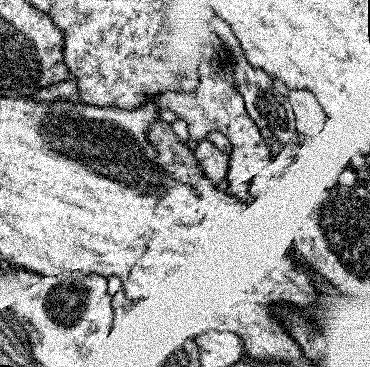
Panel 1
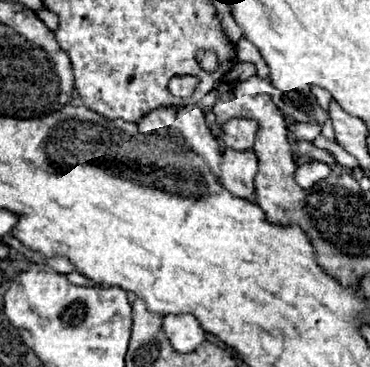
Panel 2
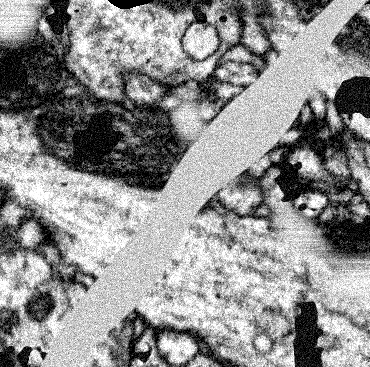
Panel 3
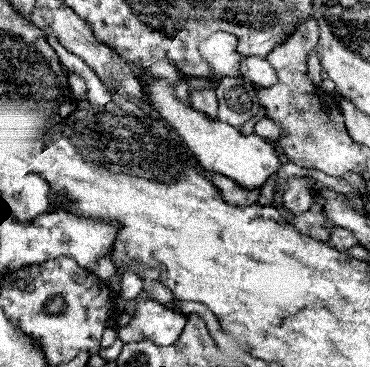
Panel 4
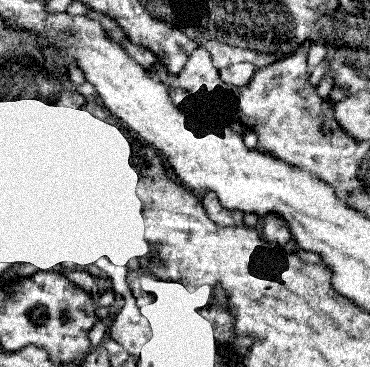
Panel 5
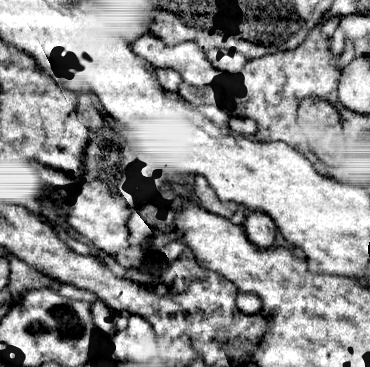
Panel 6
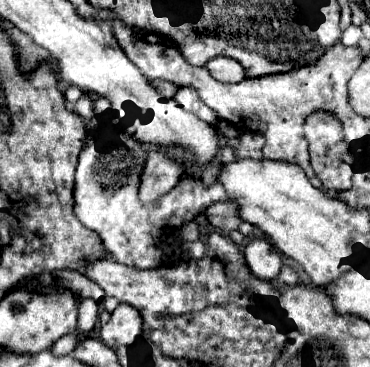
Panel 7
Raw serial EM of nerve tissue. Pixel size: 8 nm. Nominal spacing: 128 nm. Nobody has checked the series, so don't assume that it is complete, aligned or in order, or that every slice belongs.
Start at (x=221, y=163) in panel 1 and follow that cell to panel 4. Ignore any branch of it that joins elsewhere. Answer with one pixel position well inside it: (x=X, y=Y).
(x=232, y=195)

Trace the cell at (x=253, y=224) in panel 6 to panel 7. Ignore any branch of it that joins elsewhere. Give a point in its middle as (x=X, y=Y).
(x=265, y=262)

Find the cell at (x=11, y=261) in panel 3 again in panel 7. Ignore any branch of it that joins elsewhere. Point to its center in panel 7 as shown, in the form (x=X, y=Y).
(x=28, y=321)

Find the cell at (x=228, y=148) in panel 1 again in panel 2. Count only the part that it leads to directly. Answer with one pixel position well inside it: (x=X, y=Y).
(x=238, y=134)

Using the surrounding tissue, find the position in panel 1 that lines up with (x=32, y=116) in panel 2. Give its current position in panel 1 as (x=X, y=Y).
(x=17, y=100)

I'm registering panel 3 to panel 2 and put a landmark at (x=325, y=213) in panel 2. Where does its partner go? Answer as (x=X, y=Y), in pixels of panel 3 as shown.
(x=330, y=232)

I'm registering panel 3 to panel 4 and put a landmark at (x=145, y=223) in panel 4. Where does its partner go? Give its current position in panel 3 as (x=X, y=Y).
(x=115, y=219)

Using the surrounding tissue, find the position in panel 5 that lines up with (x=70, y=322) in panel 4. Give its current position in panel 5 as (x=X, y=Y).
(x=60, y=333)

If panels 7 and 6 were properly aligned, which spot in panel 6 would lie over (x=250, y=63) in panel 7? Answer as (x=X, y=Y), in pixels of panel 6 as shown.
(x=243, y=49)

